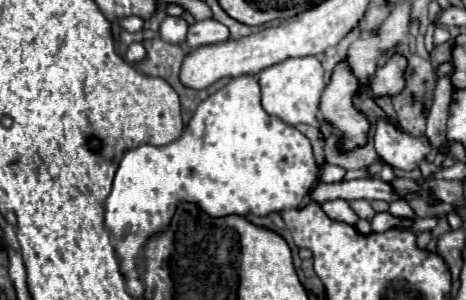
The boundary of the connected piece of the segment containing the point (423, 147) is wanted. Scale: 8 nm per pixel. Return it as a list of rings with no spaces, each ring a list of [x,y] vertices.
[[[382,119],[374,125],[374,129],[376,129],[374,131],[376,153],[386,163],[390,163],[392,167],[398,167],[402,171],[416,169],[420,165],[420,161],[426,159],[432,149],[426,135],[414,137],[414,135],[400,133],[398,129],[394,129],[390,123],[386,123]]]

